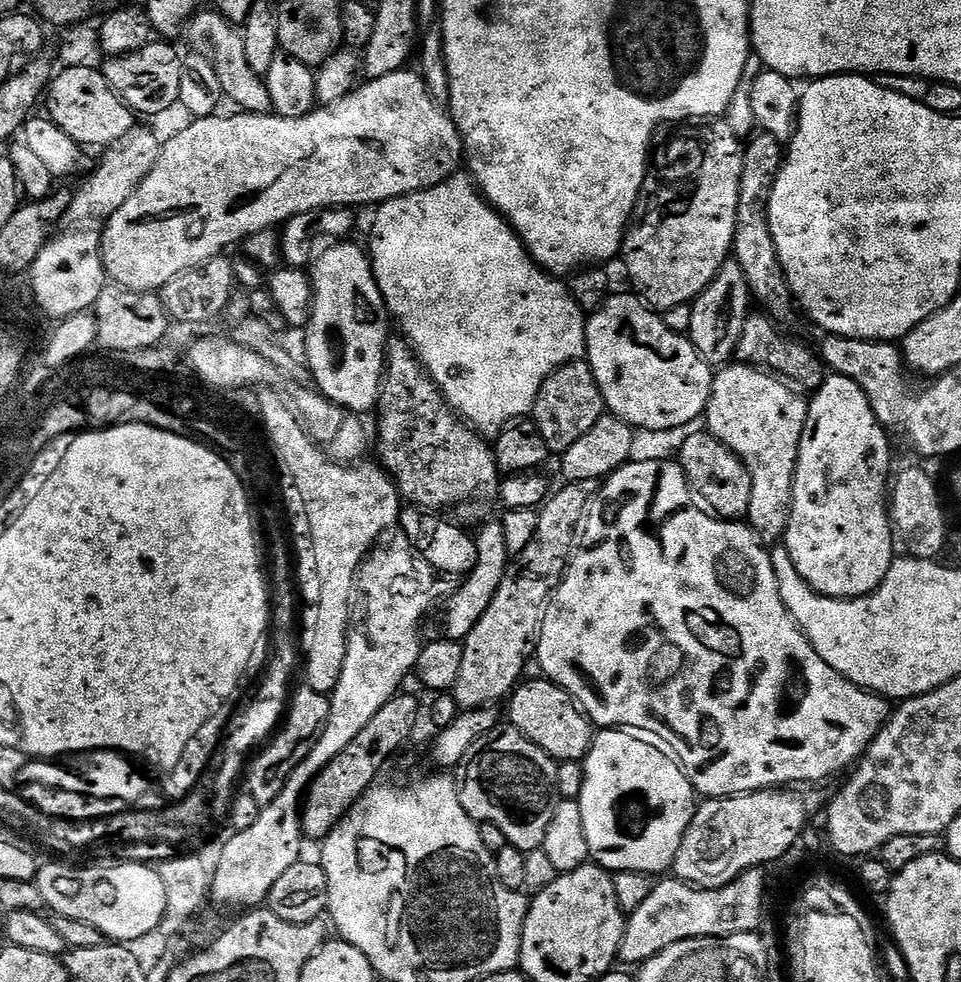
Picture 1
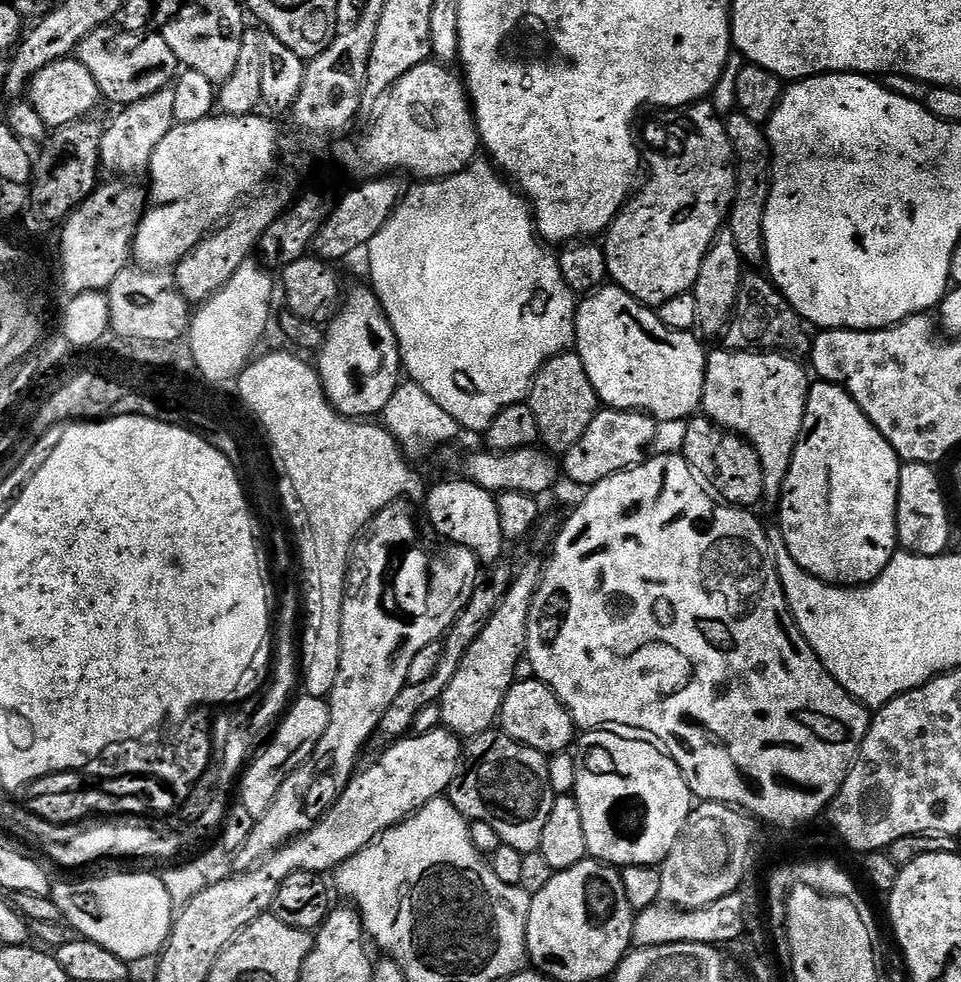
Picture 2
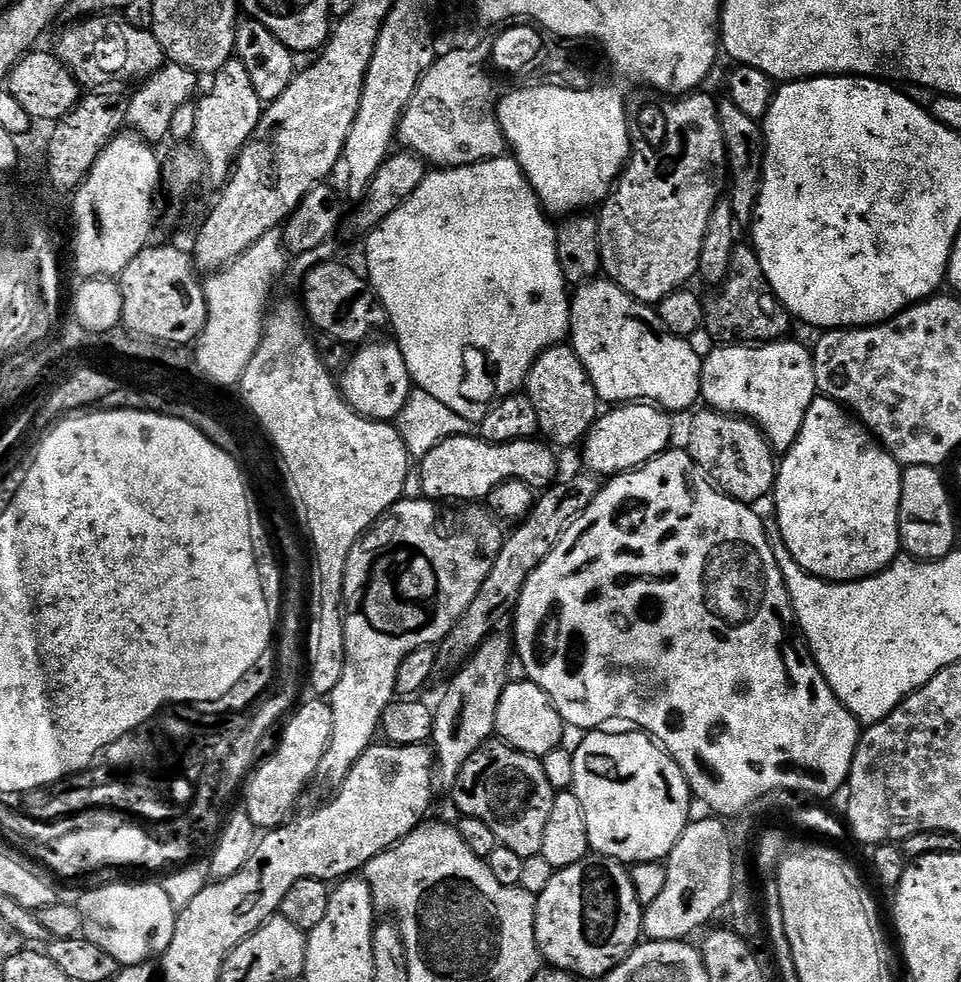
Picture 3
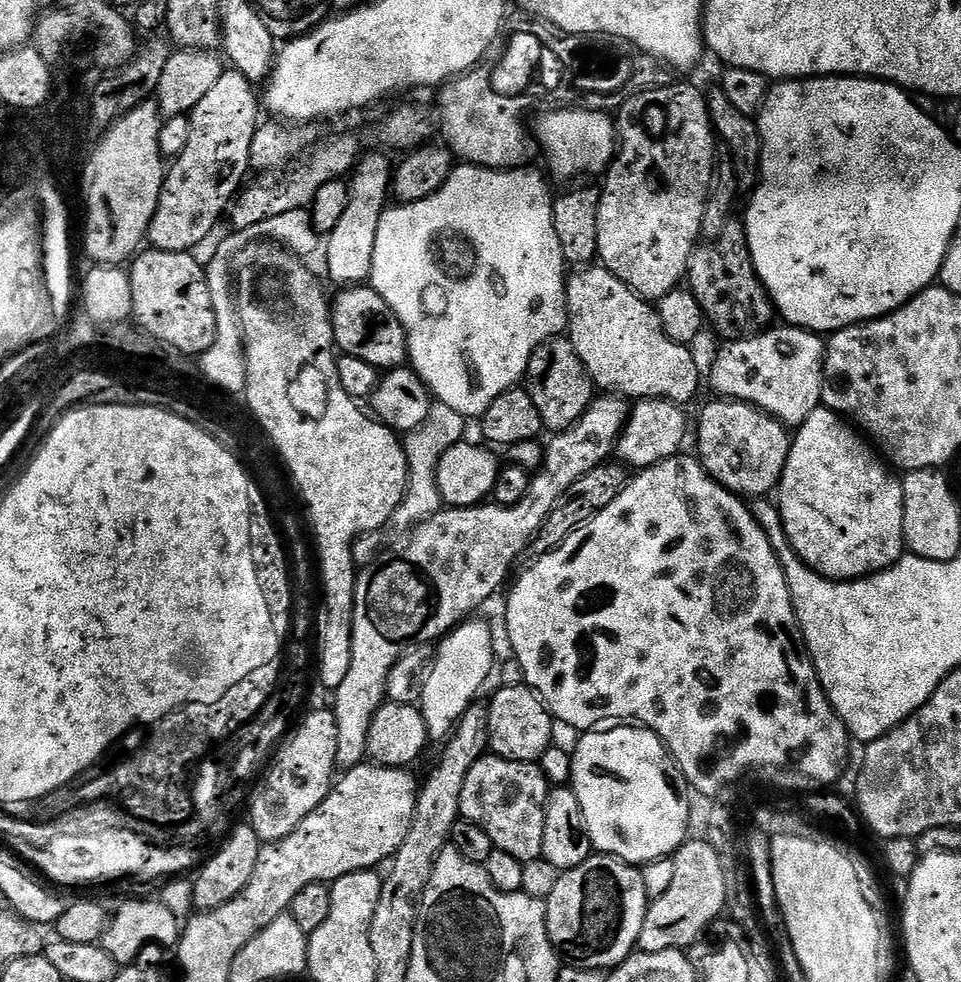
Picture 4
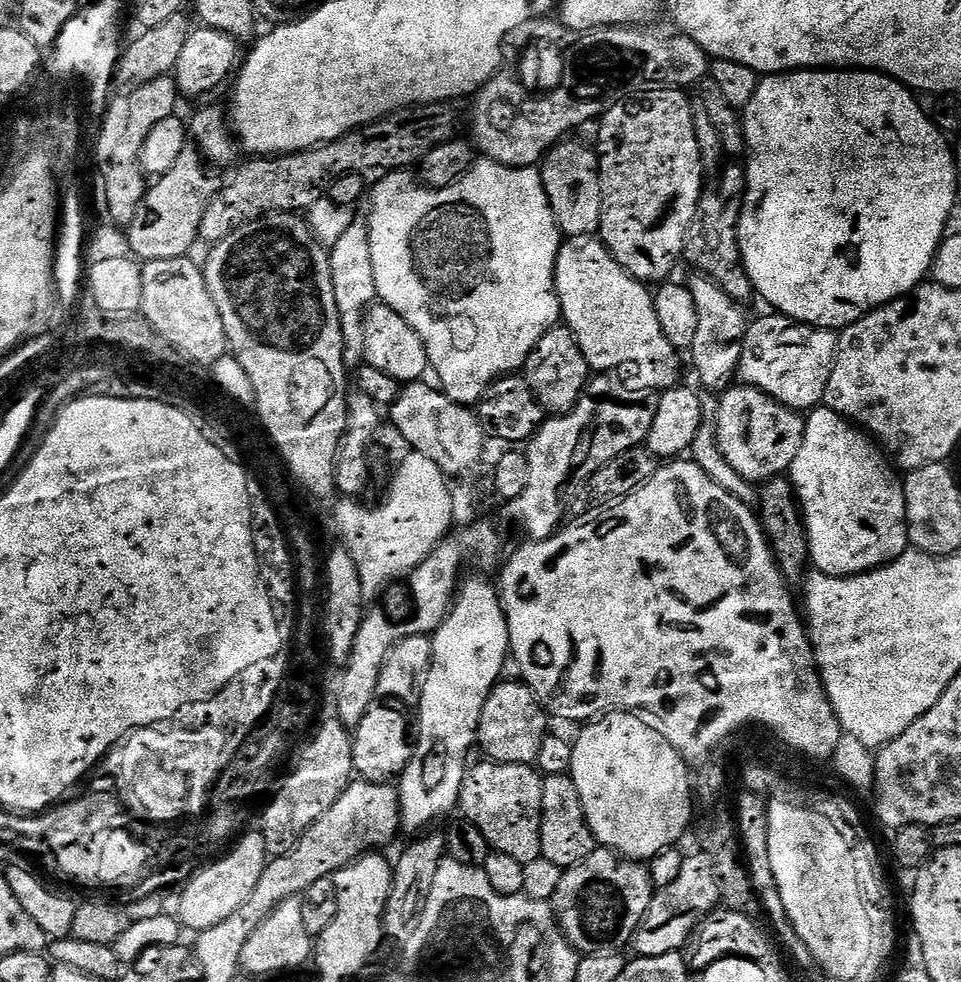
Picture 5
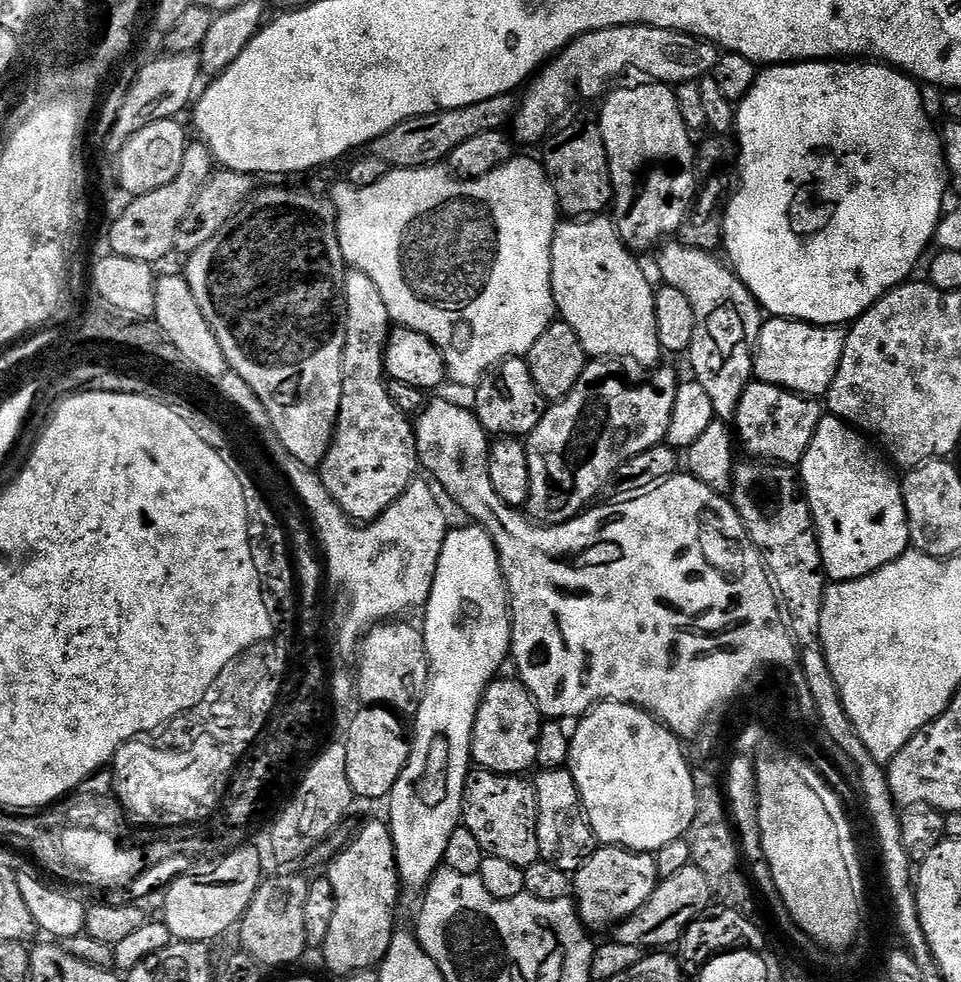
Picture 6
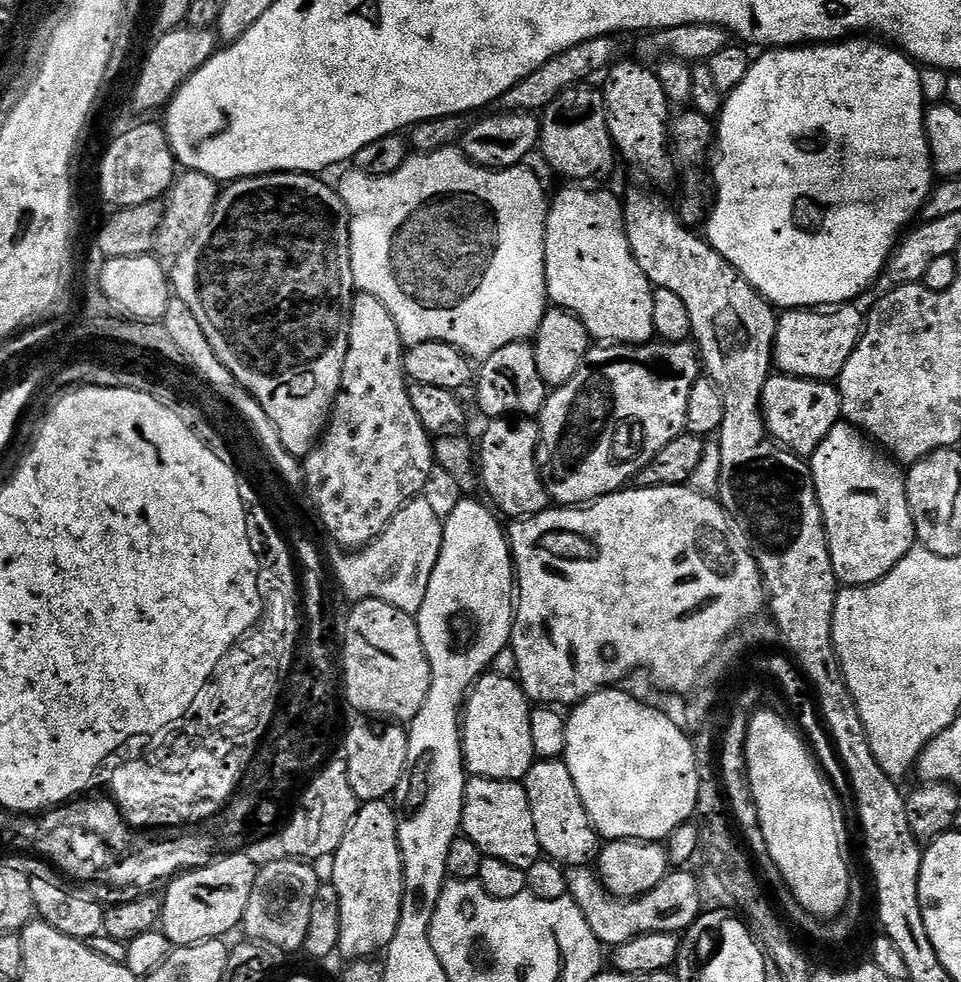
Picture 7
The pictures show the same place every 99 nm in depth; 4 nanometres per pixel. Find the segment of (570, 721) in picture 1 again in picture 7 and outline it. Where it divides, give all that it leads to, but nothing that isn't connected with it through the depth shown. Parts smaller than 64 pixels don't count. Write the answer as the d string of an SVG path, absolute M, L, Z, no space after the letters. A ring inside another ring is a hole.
M485 674L472 685L462 709L464 767L472 776L523 781L538 757L530 734L533 705L515 679Z

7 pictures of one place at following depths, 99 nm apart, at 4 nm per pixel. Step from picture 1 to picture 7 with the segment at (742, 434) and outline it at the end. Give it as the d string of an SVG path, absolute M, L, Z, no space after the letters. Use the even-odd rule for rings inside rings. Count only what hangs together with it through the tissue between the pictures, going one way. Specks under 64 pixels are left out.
M856 306L785 311L776 322L775 367L786 376L835 381L842 374L842 366L846 366L850 354L854 354L854 346L864 331L865 319L865 313L859 312Z

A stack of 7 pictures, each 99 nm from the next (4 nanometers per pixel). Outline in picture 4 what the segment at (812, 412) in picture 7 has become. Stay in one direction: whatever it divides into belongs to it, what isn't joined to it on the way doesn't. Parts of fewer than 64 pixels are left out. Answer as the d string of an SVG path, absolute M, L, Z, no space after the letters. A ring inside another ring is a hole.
M712 398L712 401L700 412L700 421L694 424L694 440L696 436L696 452L704 471L716 483L727 488L729 492L741 498L764 498L768 491L775 489L784 473L788 461L788 452L792 449L793 437L789 429L780 420L753 404L745 404L743 400Z

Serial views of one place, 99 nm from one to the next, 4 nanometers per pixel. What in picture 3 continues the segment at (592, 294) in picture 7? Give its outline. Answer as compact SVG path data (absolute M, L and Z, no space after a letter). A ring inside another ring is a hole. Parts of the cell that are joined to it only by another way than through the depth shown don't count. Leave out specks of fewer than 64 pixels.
M597 278L579 285L570 300L572 306L572 327L570 346L578 354L582 366L594 382L594 390L601 401L608 406L619 406L633 402L647 402L663 408L669 414L695 409L700 395L701 353L691 348L689 341L675 336L660 327L659 315L649 305L640 303L630 294L626 294L618 285L607 278Z

